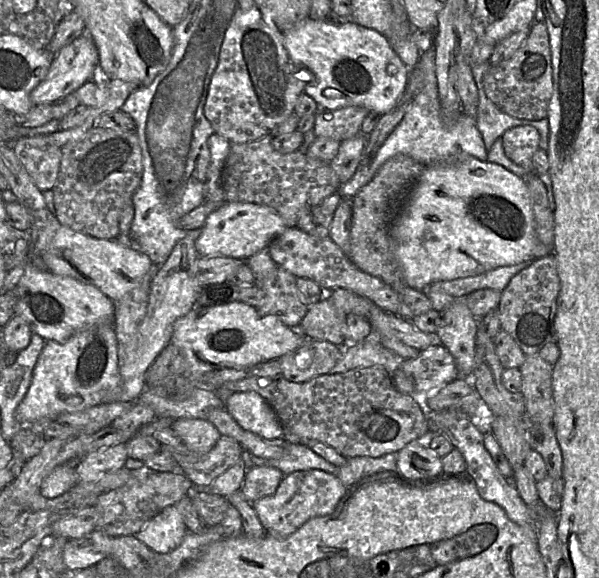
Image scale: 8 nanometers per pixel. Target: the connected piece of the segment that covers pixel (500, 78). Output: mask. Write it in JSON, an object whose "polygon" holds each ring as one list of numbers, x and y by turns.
{"polygon":[[545,21,532,24,526,40,510,59,489,67,483,78,483,89,495,106,511,117,525,120,548,118,553,72]]}

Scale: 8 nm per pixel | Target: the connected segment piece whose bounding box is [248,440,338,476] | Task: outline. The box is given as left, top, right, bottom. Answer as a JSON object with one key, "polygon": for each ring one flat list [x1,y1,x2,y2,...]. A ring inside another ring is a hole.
{"polygon":[[286,440,285,451,280,458,264,460,249,457,248,467,253,464,275,467,279,469,284,476,296,471,310,469,319,469,336,476,338,471,338,467,317,455,308,446,290,443]]}

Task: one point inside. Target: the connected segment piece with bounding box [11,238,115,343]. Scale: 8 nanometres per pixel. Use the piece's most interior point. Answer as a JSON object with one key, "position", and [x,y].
{"position":[55,307]}

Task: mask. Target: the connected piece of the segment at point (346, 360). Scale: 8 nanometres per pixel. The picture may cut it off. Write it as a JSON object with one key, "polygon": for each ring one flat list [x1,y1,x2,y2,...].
{"polygon":[[372,329,371,334,364,341,345,348,341,359,327,374,338,374,375,365,383,366,391,373,398,368,402,360,404,359,397,353,383,346]]}

